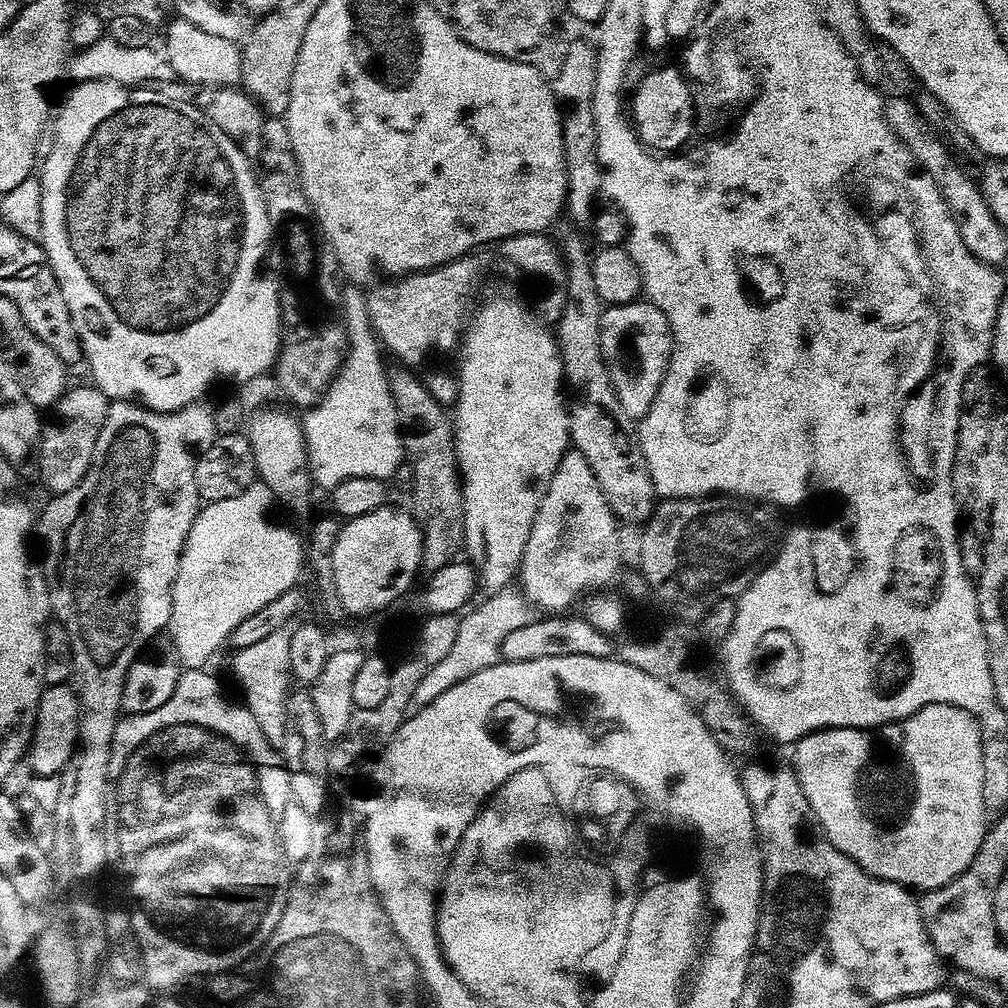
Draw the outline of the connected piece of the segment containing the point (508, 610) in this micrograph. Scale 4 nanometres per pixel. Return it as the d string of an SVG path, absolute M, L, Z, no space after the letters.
M523 591L495 592L487 599L485 604L477 603L460 620L458 638L450 649L450 654L446 654L446 658L442 658L442 662L438 662L438 666L434 666L434 670L430 670L426 678L422 678L422 683L418 685L418 691L412 699L417 709L430 706L430 702L442 698L446 690L454 690L458 682L466 682L466 678L474 678L474 674L482 674L482 670L490 670L501 663L504 660L502 646L506 646L506 638L510 638L514 630L522 630L522 626L530 626L538 619L537 609L525 598Z

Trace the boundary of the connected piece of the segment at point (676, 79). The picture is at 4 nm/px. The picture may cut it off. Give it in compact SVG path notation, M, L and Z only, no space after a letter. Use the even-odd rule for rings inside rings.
M652 44L644 52L644 60L624 60L624 72L620 72L620 90L632 90L636 84L636 114L646 140L664 152L672 152L674 146L688 140L700 122L696 88L688 88L692 80L676 72L676 52L680 52L676 44ZM656 56L664 56L664 60L656 60ZM668 56L672 56L672 64L668 64Z

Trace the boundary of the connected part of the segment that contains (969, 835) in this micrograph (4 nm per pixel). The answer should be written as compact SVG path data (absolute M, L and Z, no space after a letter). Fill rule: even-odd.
M949 704L926 706L910 718L898 720L895 724L885 724L878 734L862 728L825 728L823 732L812 732L799 740L794 746L794 752L794 771L802 786L802 794L806 794L806 802L812 808L815 823L820 823L819 831L823 839L833 844L844 856L849 856L858 866L862 866L862 870L866 870L871 876L900 884L903 888L920 894L933 892L957 880L972 865L978 850L982 850L982 842L990 827L986 802L982 798L982 777L986 774L986 770L982 770L982 734L979 719L966 709Z

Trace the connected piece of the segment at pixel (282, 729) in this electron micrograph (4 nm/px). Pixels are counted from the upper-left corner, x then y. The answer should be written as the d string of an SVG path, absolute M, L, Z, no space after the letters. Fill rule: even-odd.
M285 630L271 634L264 642L236 652L232 657L232 672L244 691L243 703L252 711L266 742L277 750L283 749L287 734L287 702L290 695L289 682L293 679L290 666L290 640L292 632Z

